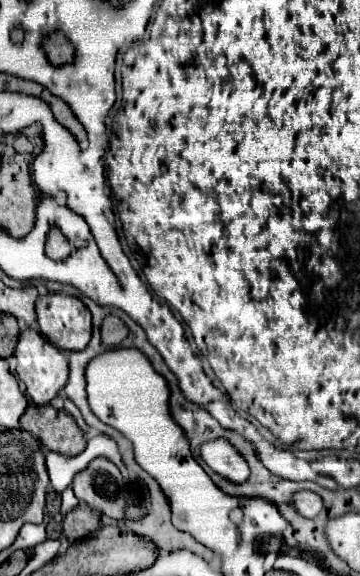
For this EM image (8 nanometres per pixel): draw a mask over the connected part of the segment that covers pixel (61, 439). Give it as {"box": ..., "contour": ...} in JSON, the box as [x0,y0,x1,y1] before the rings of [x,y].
{"box":[20,405,86,455],"contour":[[[30,405],[20,417],[20,427],[40,439],[50,451],[62,455],[80,455],[86,449],[86,437],[74,419],[50,405]]]}

